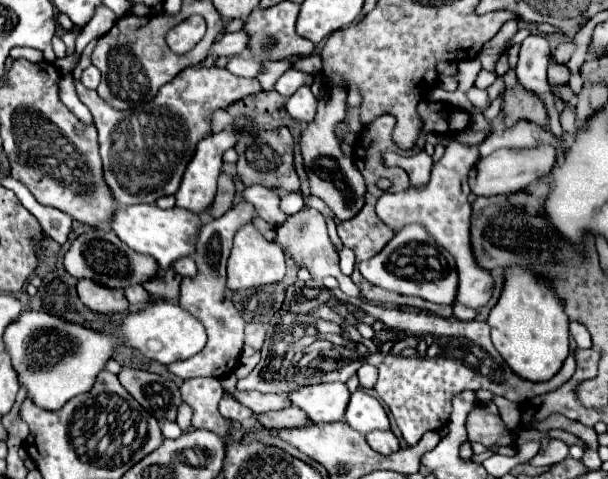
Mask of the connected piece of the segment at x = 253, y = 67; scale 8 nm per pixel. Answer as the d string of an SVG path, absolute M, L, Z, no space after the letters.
M236 56L236 58L232 58L226 64L226 68L232 70L234 74L238 74L238 76L248 76L248 78L252 76L252 78L256 78L256 74L262 70L262 64L258 60L246 60L242 56Z

